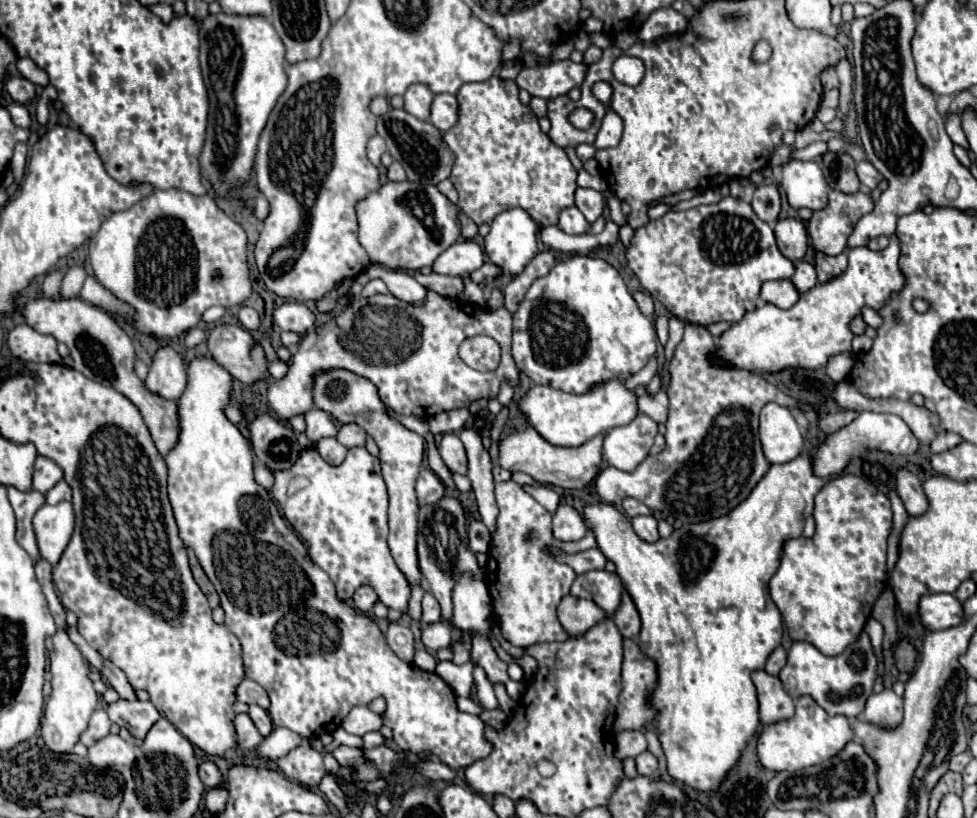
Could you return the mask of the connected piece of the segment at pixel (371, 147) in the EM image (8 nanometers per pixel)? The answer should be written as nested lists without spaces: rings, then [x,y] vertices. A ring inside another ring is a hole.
[[[374,136],[370,138],[368,142],[368,148],[366,148],[366,154],[368,154],[368,160],[374,164],[374,166],[380,166],[380,156],[386,152],[386,144],[380,136]]]

